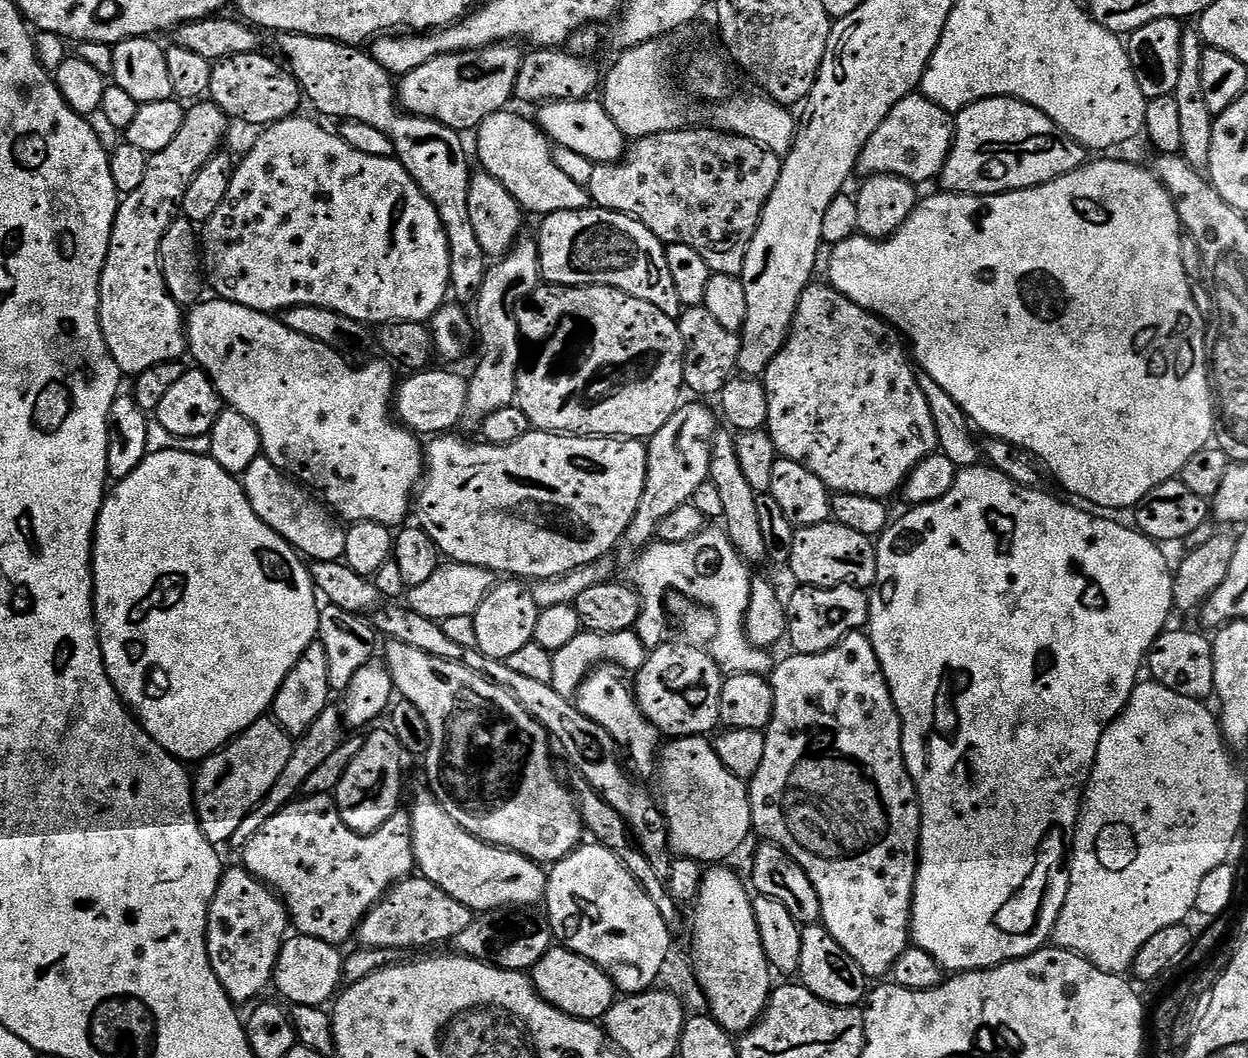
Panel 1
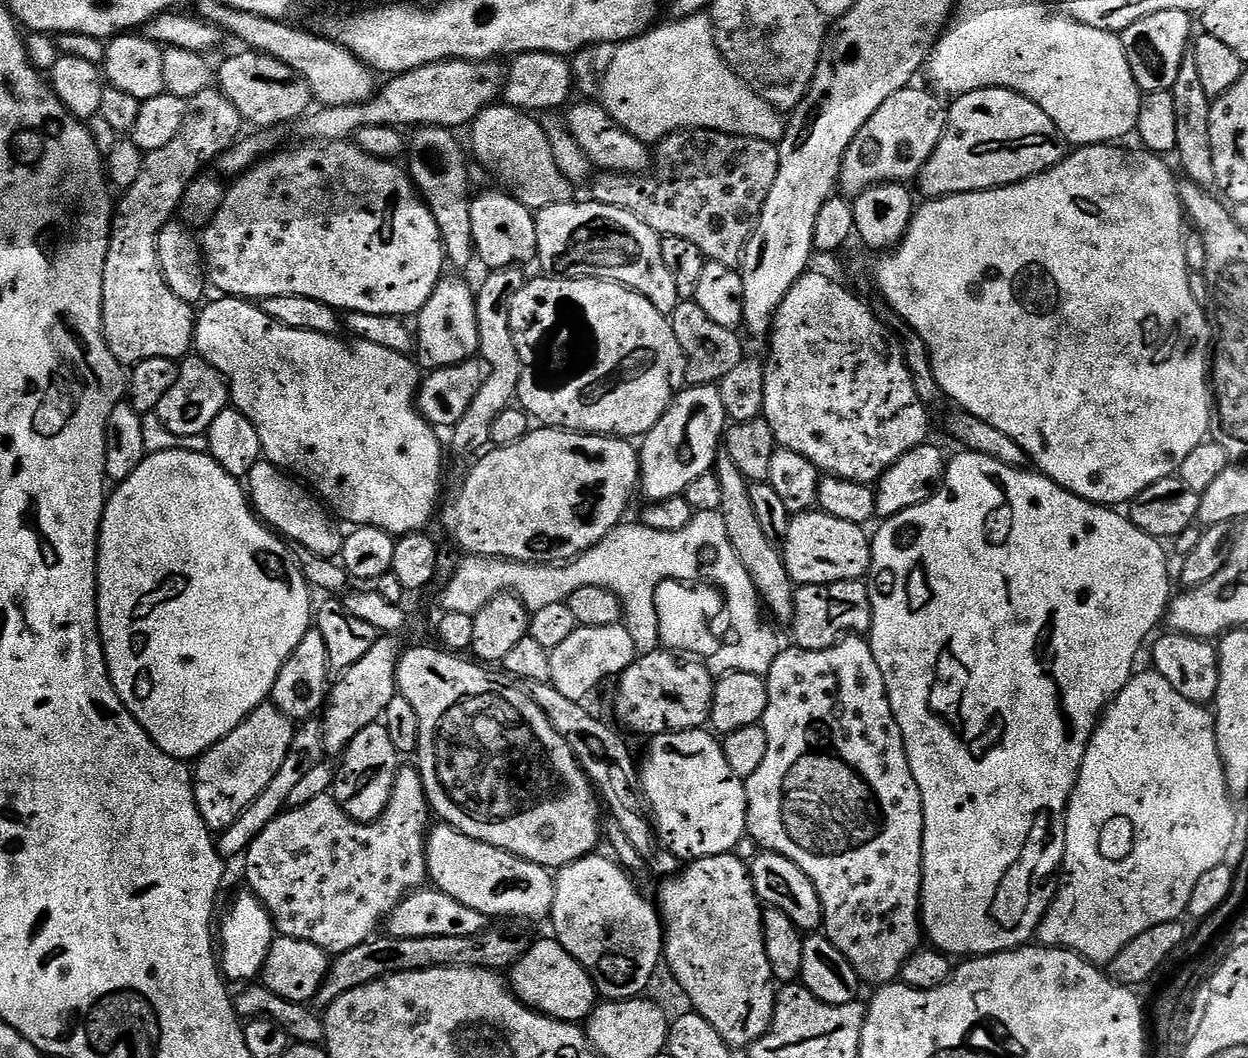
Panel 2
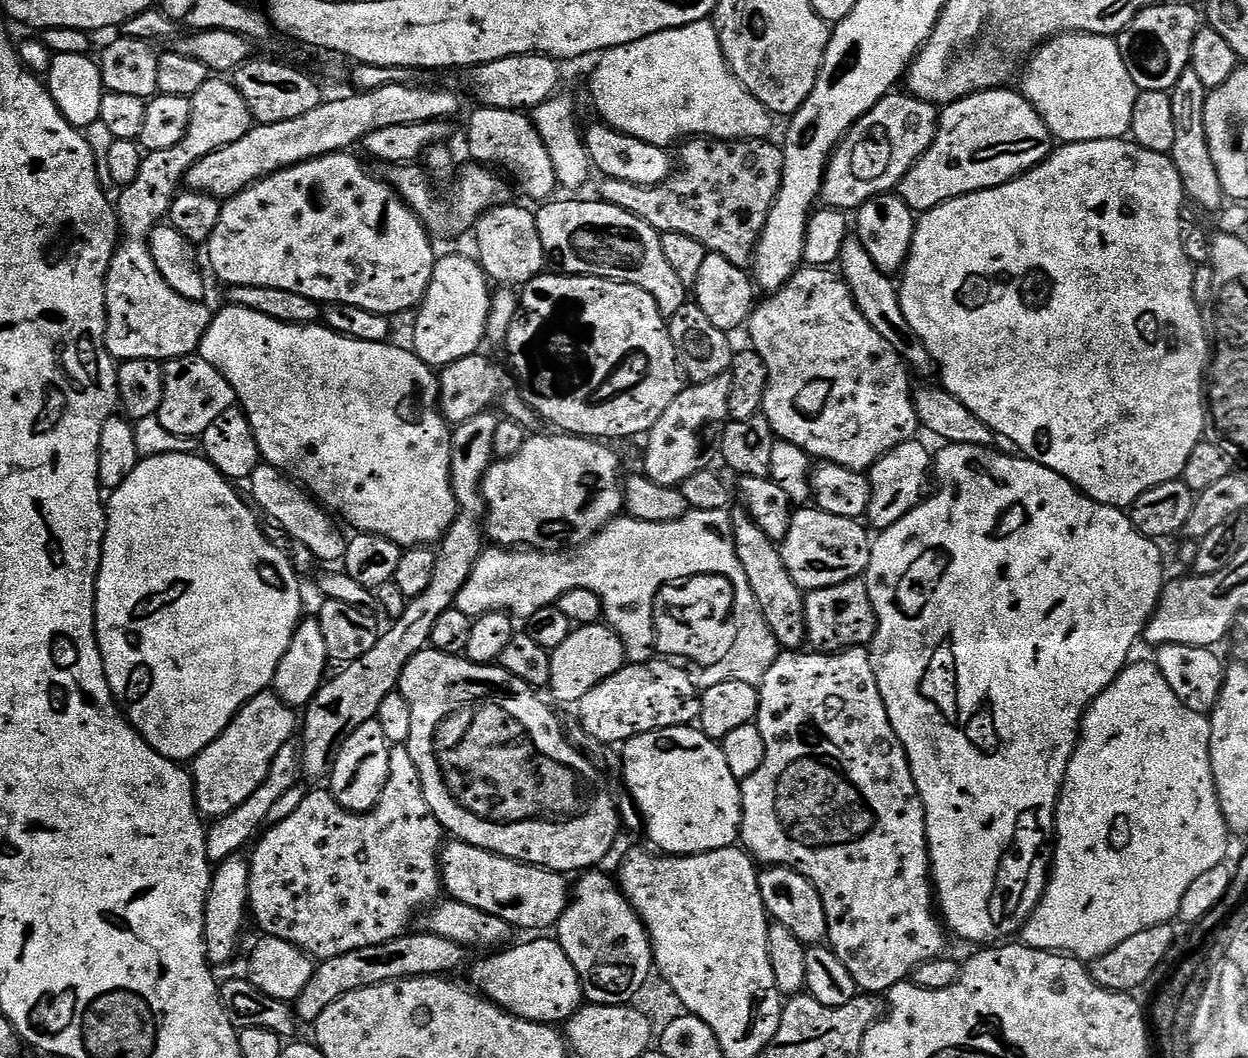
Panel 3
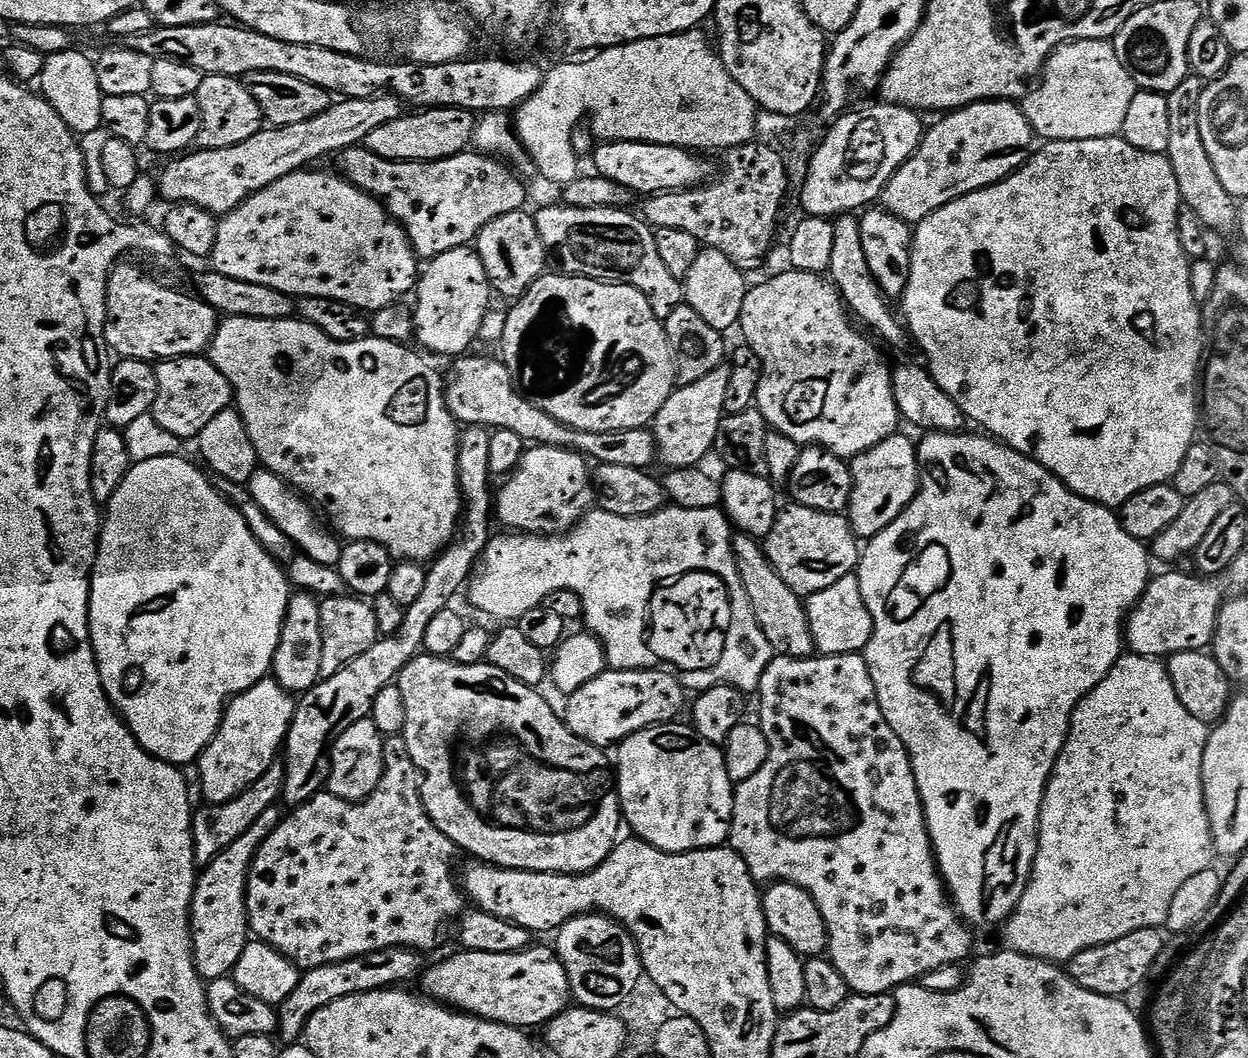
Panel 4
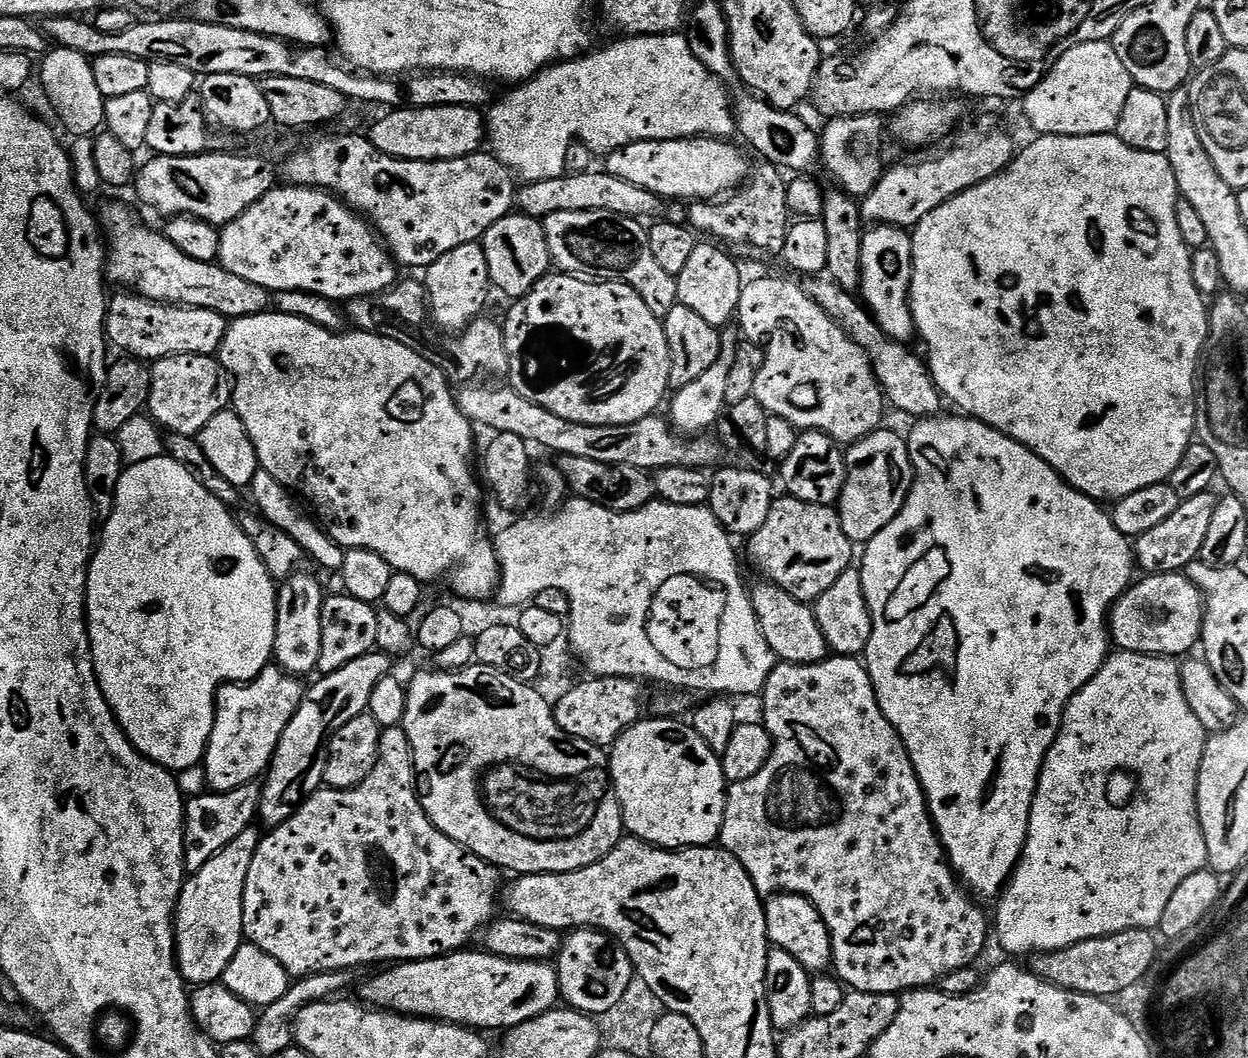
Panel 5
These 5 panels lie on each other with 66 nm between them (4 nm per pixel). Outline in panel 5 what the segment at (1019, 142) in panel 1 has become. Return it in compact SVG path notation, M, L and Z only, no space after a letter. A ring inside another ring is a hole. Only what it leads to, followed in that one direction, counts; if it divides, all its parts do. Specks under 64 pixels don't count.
M984 120L966 136L957 135L956 144L949 143L945 152L933 151L924 154L921 160L908 160L887 169L874 190L859 201L860 218L865 225L885 224L891 228L911 230L916 227L930 210L938 210L950 198L994 178L994 174L1006 167L1015 158L1018 144L1012 141L1008 132L1003 132L996 124Z

